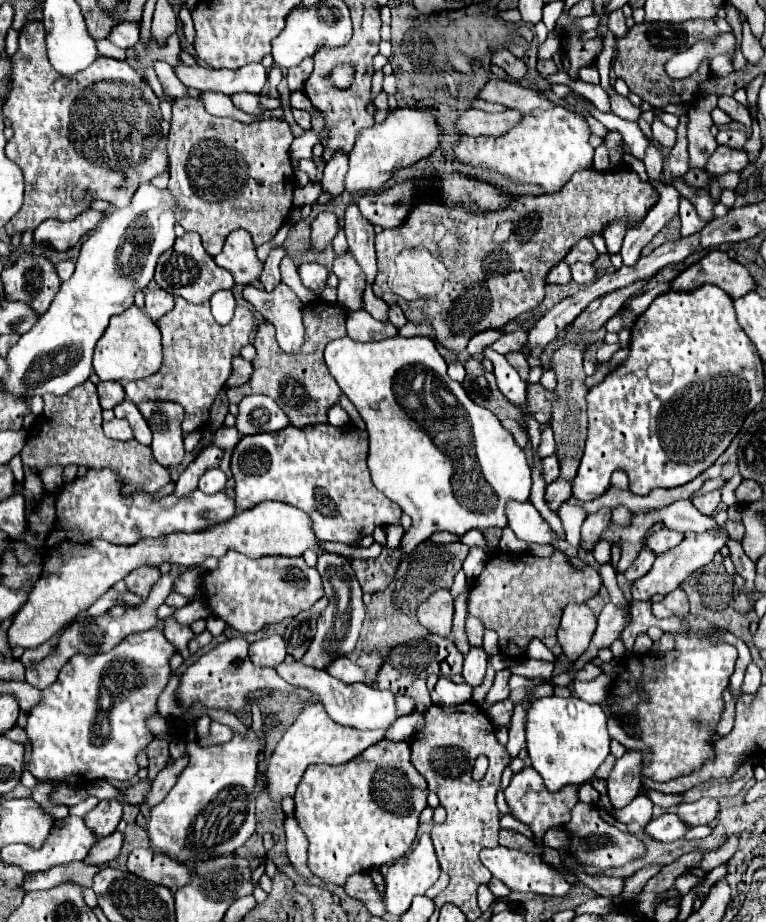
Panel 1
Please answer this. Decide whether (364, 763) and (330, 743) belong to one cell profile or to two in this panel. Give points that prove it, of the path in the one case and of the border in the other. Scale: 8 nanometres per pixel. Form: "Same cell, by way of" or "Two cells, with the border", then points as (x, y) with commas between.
Two cells, with the border (297, 787), (309, 766), (321, 764), (340, 766), (341, 764), (346, 764), (359, 756), (359, 754), (362, 754), (367, 748), (374, 746), (383, 739)

